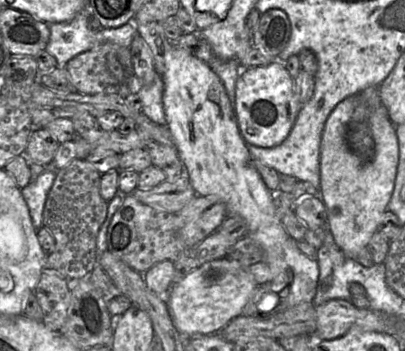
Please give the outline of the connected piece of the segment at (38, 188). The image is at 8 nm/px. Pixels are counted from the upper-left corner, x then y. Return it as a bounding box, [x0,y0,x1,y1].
[21,170,55,229]

